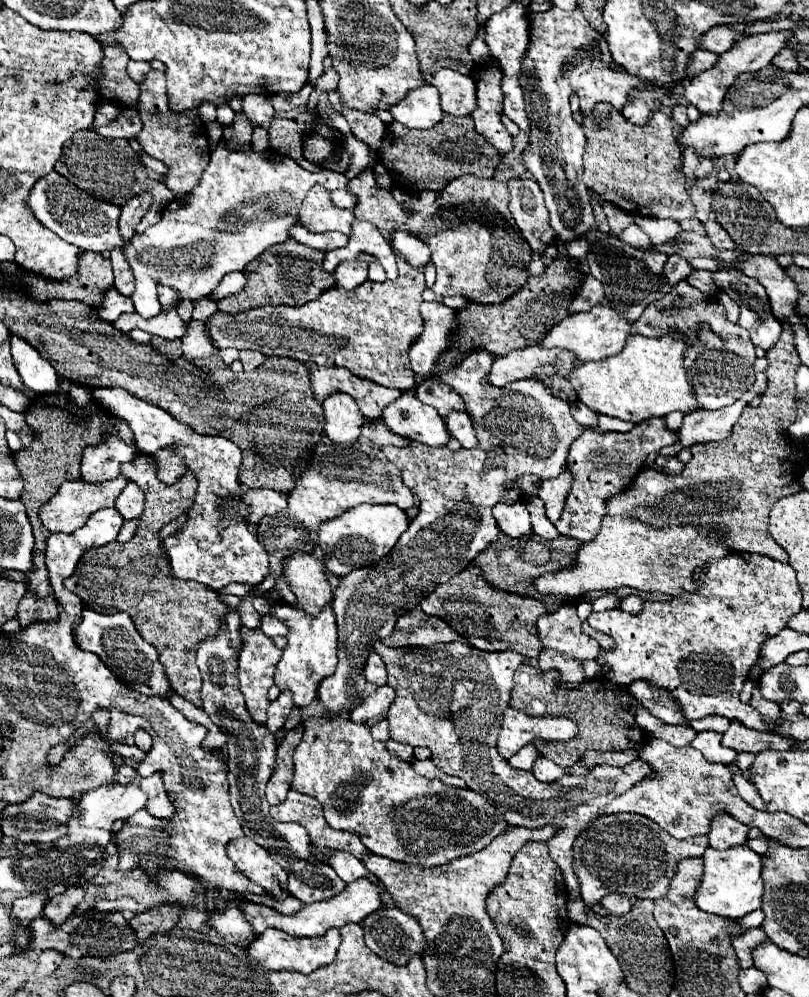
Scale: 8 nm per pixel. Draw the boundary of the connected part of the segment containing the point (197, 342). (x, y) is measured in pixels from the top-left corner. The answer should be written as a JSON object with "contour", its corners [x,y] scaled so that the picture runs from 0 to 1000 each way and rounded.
{"contour":[[[235,322],[235,332],[225,340],[226,357],[235,362],[257,360],[267,352],[267,348],[257,344],[257,338],[247,330],[252,330],[250,322]]]}

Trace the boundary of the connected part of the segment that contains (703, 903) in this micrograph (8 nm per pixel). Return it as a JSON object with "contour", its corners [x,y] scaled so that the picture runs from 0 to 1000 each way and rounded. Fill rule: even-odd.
{"contour":[[[910,848],[895,854],[885,854],[880,850],[873,852],[868,858],[870,862],[870,878],[865,890],[860,890],[858,906],[865,914],[883,916],[897,922],[917,922],[922,916],[934,914],[942,910],[942,860],[934,858],[922,848]]]}

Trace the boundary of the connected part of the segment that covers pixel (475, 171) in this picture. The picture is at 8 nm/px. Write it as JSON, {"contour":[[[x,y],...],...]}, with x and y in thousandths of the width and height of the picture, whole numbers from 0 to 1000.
{"contour":[[[549,113],[546,123],[524,131],[524,141],[517,145],[504,143],[499,137],[482,139],[477,137],[470,155],[477,159],[482,157],[480,165],[475,165],[487,182],[487,188],[514,196],[514,192],[534,190],[544,192],[551,188],[554,182],[571,178],[571,176],[588,176],[588,178],[608,178],[621,155],[586,129],[586,121],[581,117],[559,117]]]}

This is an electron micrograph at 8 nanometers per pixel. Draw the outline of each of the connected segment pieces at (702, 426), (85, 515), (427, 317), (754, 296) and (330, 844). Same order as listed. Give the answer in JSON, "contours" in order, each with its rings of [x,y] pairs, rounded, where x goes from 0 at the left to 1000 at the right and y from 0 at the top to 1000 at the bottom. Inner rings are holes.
{"contours":[[[[925,392],[915,402],[907,406],[895,408],[895,410],[858,412],[848,416],[848,422],[843,422],[843,428],[838,430],[838,444],[821,448],[816,456],[836,456],[845,448],[855,448],[860,444],[885,444],[895,442],[907,424],[912,422],[912,416],[917,408],[930,400],[932,396]]],[[[146,476],[143,480],[129,482],[129,484],[104,484],[101,480],[91,480],[91,482],[82,482],[77,484],[77,488],[72,490],[72,494],[54,505],[54,509],[49,509],[49,525],[62,533],[62,535],[89,535],[94,531],[99,531],[114,515],[131,511],[131,509],[141,509],[143,498],[148,496],[148,492],[156,488],[158,480],[153,476]]],[[[534,302],[519,306],[519,316],[524,320],[524,332],[504,350],[504,358],[512,374],[529,380],[544,356],[554,352],[559,344],[559,332],[564,332],[564,312],[549,304]]],[[[902,270],[902,272],[885,272],[883,274],[883,280],[888,284],[888,288],[902,298],[907,300],[912,306],[915,306],[915,322],[912,326],[920,328],[925,334],[927,334],[927,342],[932,344],[932,348],[942,348],[944,352],[949,352],[962,340],[964,340],[964,334],[967,334],[967,326],[957,320],[954,312],[952,312],[952,304],[949,304],[949,296],[944,292],[944,288],[930,280],[930,278],[922,278],[917,272],[912,270]]],[[[356,793],[356,799],[351,805],[341,807],[341,809],[334,809],[334,817],[336,821],[341,823],[361,823],[361,825],[371,825],[381,838],[383,838],[383,848],[388,850],[388,860],[396,864],[396,866],[405,866],[405,854],[430,854],[435,856],[440,862],[447,862],[450,856],[452,856],[452,850],[445,846],[443,838],[435,838],[435,836],[425,836],[425,834],[415,834],[410,829],[405,829],[400,817],[398,817],[398,809],[396,805],[391,805],[391,801],[386,801],[383,797],[373,797],[368,793]]]]}

